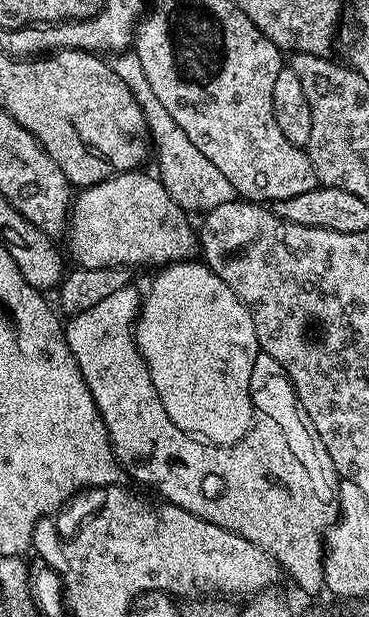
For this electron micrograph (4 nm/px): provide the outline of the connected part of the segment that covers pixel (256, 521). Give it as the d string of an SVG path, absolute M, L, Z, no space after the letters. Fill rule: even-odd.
M130 284L119 288L119 292L106 296L99 304L87 308L87 312L72 315L63 326L69 352L75 356L79 372L87 388L91 388L91 396L103 416L114 458L126 475L130 474L137 482L150 482L165 497L162 499L168 505L183 508L219 528L243 536L267 552L284 573L286 570L293 577L294 584L303 593L322 593L325 590L327 535L339 513L338 483L333 482L334 471L310 437L311 430L299 409L297 393L279 360L260 353L252 369L251 392L257 395L254 410L257 430L253 429L253 434L249 434L241 446L236 446L237 450L208 450L206 446L193 446L193 442L185 438L187 432L180 430L171 416L167 416L167 408L163 408L155 384L151 384L151 372L137 347L135 327L143 298L140 293L137 295L135 286Z

